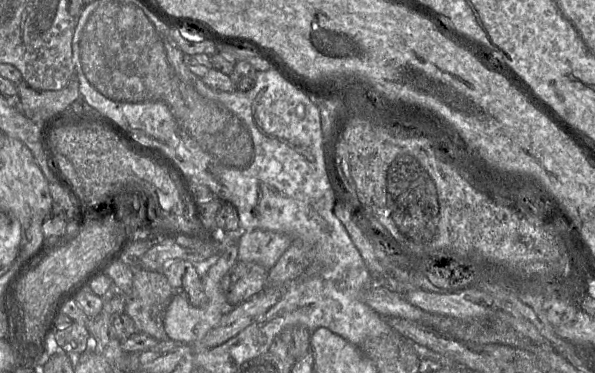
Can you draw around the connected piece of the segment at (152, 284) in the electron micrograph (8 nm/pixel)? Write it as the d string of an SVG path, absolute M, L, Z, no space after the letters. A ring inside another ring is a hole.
M133 269L132 291L124 296L124 312L133 320L138 333L150 335L157 341L168 340L163 317L174 289L161 271Z

